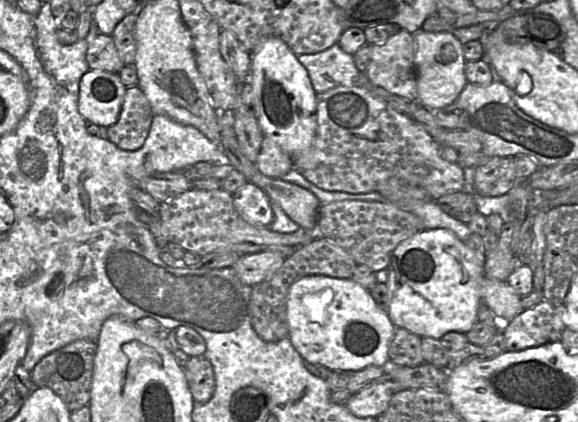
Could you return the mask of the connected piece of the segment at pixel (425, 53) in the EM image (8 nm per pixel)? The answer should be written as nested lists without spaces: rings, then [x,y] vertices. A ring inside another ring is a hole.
[[[420,29],[413,36],[418,101],[431,110],[453,104],[468,83],[465,76],[463,44],[450,31],[427,32]]]

